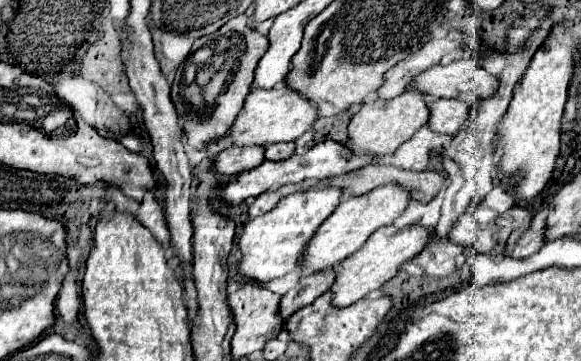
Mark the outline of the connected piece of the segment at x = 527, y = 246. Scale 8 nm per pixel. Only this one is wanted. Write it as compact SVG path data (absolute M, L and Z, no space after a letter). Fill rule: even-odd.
M512 231L508 241L506 241L506 249L504 255L512 257L512 259L526 259L530 255L534 255L540 247L542 247L542 233L540 231Z

